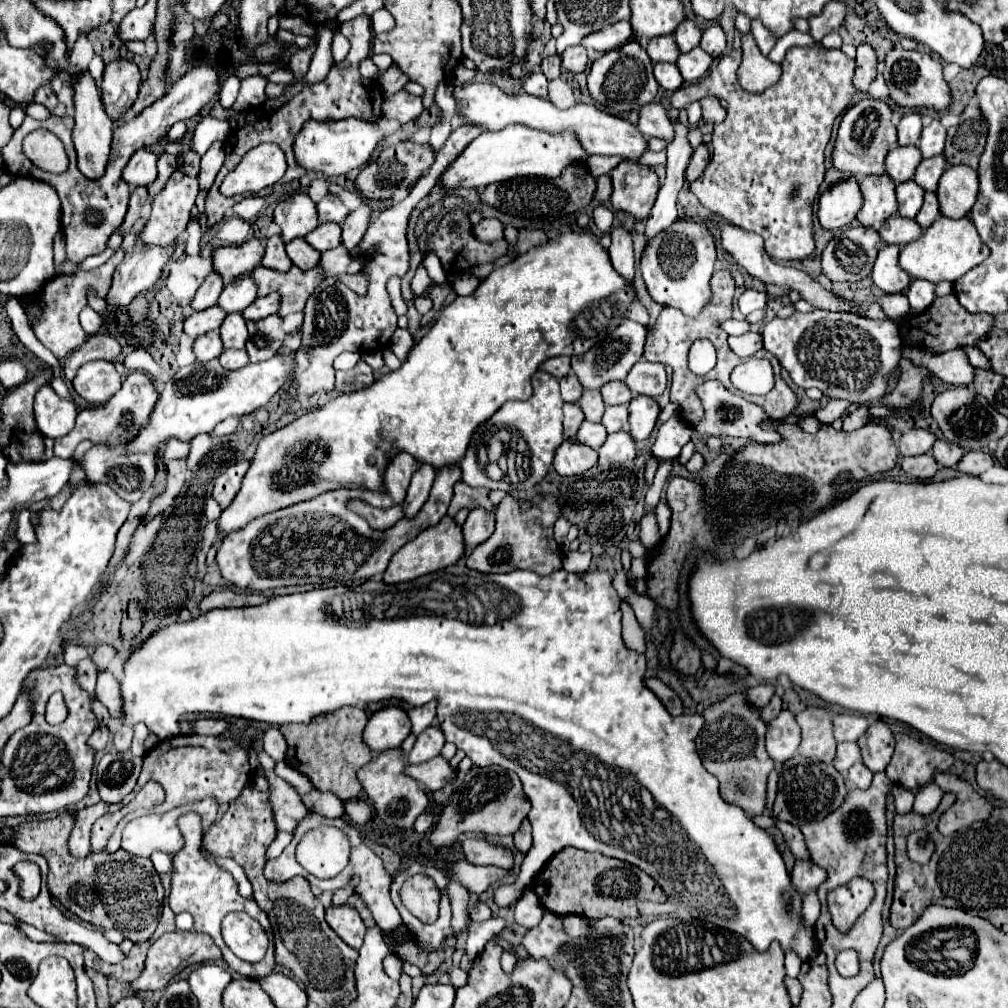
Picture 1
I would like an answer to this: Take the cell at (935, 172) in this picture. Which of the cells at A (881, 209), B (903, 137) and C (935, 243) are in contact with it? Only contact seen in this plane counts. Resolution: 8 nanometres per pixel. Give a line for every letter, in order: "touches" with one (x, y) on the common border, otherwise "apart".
A: apart
B: apart
C: apart

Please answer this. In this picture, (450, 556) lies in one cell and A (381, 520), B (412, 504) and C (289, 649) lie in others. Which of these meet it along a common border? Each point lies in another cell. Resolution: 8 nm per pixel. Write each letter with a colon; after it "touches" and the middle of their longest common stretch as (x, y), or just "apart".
A: apart
B: apart
C: touches (420, 576)

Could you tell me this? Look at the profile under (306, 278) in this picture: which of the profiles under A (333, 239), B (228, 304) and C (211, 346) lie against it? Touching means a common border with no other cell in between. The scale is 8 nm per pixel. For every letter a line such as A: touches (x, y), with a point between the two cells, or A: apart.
A: apart
B: touches (255, 284)
C: apart

